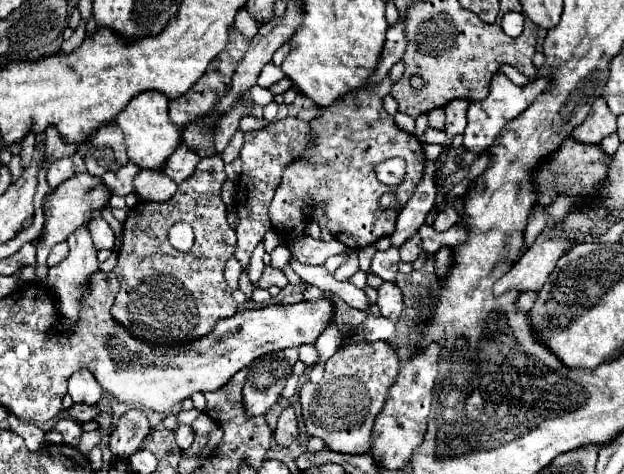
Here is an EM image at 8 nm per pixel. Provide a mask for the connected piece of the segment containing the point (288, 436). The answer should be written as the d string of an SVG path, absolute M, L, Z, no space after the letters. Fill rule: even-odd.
M288 406L282 410L282 414L278 418L278 424L274 430L274 440L280 446L290 446L296 438L298 438L298 420L296 420L294 408Z

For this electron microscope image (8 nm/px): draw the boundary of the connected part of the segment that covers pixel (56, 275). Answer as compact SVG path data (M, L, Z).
M86 224L80 226L74 234L70 234L68 244L70 244L70 254L66 256L66 260L60 262L58 266L52 266L48 272L48 288L54 292L54 298L58 302L58 310L62 314L62 318L66 318L70 322L70 326L76 326L76 318L80 318L78 316L80 302L84 300L84 294L86 294L86 282L98 270L98 260L96 260L96 248L92 244Z

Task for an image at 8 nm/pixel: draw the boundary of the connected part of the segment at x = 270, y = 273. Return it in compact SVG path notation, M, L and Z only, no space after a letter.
M266 266L266 268L264 268L264 274L262 274L262 278L260 278L260 286L262 286L262 288L270 288L270 286L286 288L286 286L288 286L288 280L286 280L286 276L284 276L282 270L276 270L276 268Z

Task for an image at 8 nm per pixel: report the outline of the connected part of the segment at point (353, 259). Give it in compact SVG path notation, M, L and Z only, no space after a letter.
M346 248L344 254L346 254L346 262L344 262L336 272L334 272L334 278L340 280L340 282L348 280L354 272L358 272L358 252Z

